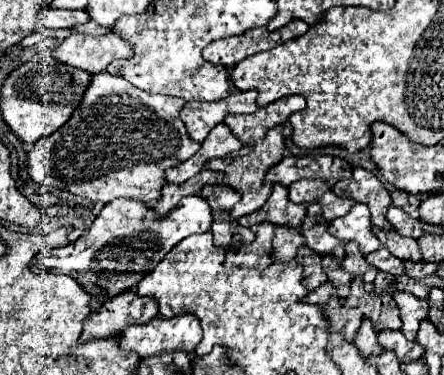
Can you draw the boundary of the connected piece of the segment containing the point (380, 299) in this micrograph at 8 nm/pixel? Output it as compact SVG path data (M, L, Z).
M353 279L349 297L343 303L345 307L359 307L363 311L363 317L373 323L373 329L379 331L397 331L401 329L401 319L397 305L393 303L391 295L377 295L377 293L367 293L363 289L361 279Z

